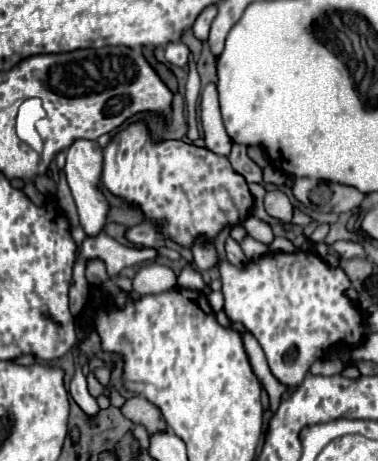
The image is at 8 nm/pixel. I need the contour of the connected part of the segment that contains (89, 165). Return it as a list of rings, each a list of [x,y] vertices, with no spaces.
[[[76,140],[68,150],[66,150],[66,168],[64,168],[68,186],[72,190],[72,196],[76,200],[78,216],[80,216],[80,226],[84,228],[86,236],[94,238],[104,230],[106,216],[110,212],[110,204],[106,196],[100,190],[100,176],[102,176],[102,148],[98,142],[90,140]]]

